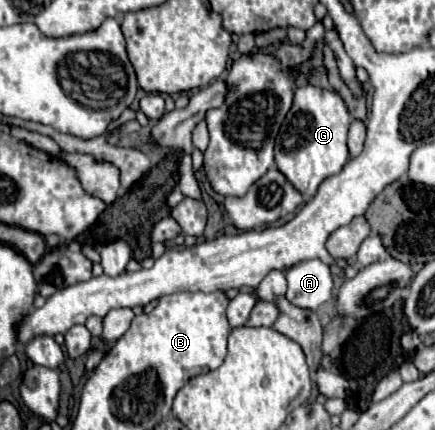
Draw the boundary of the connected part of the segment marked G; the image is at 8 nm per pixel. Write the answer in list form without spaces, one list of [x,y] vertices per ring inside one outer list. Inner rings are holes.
[[[299,86],[295,88],[293,106],[283,120],[283,126],[275,140],[275,162],[283,176],[303,194],[313,196],[319,184],[337,174],[349,160],[347,150],[347,130],[351,124],[349,110],[343,98],[335,90],[325,90],[319,86]]]

